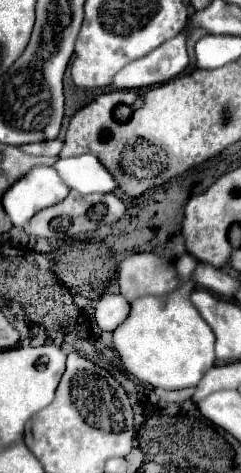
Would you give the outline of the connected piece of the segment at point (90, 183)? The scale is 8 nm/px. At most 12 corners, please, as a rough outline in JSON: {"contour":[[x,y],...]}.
{"contour":[[94,154],[54,164],[68,188],[106,194],[116,180]]}

